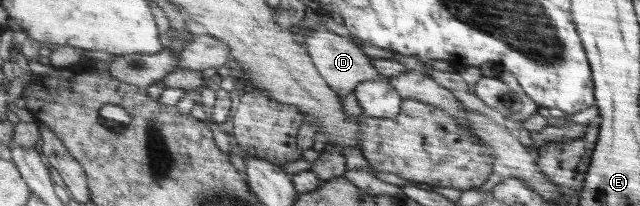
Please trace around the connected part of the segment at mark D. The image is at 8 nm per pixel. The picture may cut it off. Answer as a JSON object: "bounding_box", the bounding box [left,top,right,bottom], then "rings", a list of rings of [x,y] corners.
{"bounding_box":[300,26,390,97],"rings":[[[325,26],[312,28],[307,35],[304,33],[300,37],[304,39],[305,46],[310,49],[311,55],[314,55],[314,65],[317,65],[318,71],[322,71],[322,77],[330,83],[330,87],[334,87],[337,93],[342,94],[342,97],[354,92],[358,83],[370,80],[384,80],[390,83],[390,77],[378,73],[371,67],[371,58],[366,56],[358,45],[350,42],[348,38],[328,31]]]}

